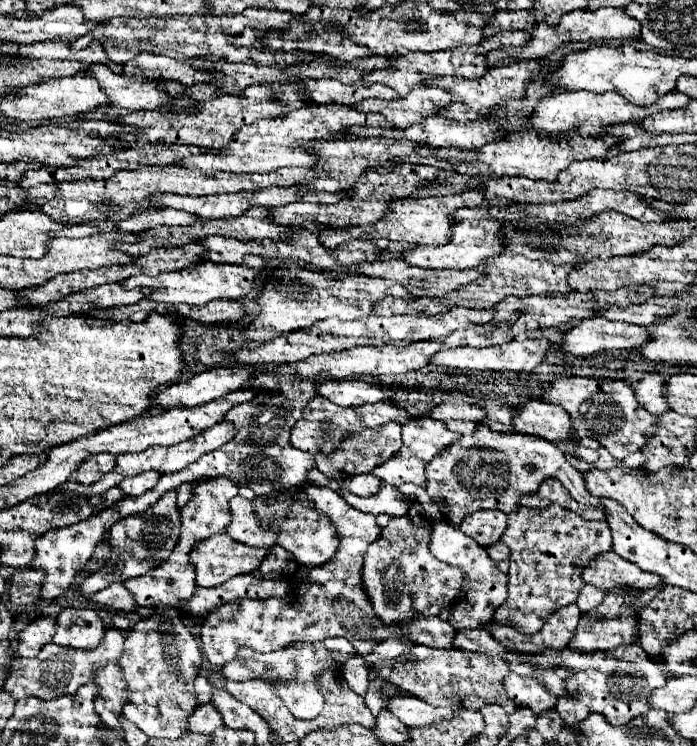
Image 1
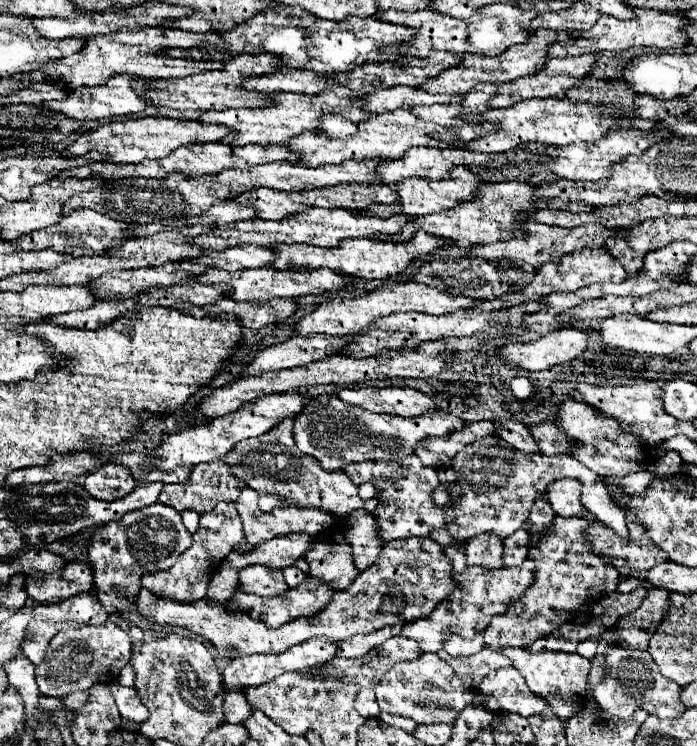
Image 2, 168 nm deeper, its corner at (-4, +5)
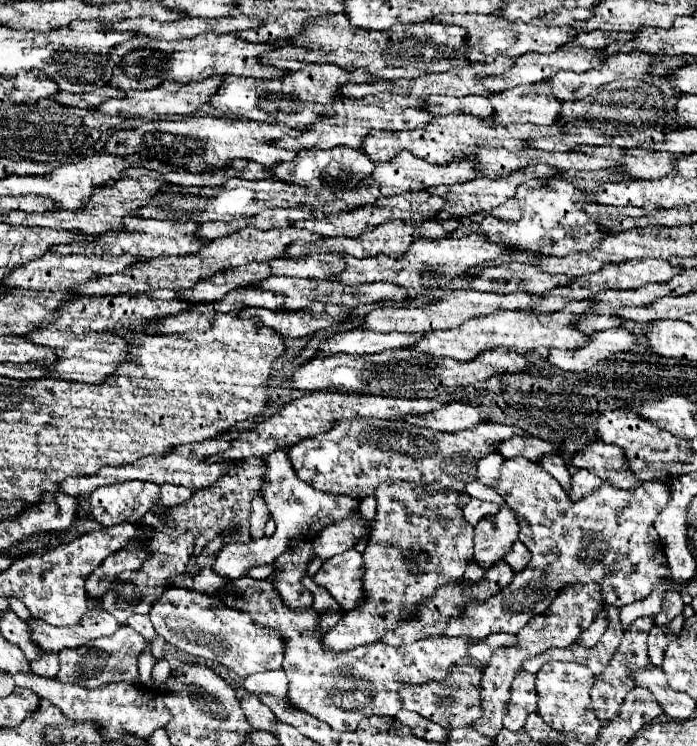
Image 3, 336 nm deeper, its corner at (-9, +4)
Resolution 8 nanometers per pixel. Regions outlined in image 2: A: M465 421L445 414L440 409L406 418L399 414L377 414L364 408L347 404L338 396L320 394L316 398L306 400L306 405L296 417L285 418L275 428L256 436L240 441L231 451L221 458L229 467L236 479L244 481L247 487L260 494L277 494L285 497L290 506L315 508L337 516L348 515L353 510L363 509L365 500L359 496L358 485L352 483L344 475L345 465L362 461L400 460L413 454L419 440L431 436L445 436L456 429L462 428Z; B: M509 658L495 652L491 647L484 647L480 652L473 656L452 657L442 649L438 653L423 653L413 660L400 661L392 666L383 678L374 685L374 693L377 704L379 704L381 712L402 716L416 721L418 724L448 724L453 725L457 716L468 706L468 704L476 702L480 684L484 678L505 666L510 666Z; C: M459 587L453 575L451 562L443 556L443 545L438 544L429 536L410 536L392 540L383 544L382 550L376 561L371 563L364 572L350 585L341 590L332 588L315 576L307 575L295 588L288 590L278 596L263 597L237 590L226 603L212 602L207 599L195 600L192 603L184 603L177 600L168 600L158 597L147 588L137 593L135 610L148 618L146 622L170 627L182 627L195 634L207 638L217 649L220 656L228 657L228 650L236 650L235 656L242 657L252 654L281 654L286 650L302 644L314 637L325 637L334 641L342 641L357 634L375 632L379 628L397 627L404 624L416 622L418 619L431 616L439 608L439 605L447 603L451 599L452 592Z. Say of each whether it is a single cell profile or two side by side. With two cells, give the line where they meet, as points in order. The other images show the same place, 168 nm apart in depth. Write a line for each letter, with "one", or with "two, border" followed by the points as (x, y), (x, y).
A: two, border (295, 417), (292, 426), (295, 445), (301, 451), (312, 455), (323, 469), (342, 471)
B: two, border (436, 654), (451, 667), (460, 682), (476, 694)
C: two, border (337, 591), (317, 614), (296, 618), (275, 628), (244, 613), (229, 612), (225, 603)

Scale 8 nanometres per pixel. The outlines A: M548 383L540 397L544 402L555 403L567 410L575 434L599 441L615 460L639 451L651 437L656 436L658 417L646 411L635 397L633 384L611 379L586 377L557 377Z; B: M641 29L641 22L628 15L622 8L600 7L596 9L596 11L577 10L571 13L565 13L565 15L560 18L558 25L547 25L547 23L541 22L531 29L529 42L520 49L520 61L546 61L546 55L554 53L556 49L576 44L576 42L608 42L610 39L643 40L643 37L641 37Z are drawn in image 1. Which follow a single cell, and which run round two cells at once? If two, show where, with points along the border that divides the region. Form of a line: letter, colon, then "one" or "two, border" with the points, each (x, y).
A: one
B: one

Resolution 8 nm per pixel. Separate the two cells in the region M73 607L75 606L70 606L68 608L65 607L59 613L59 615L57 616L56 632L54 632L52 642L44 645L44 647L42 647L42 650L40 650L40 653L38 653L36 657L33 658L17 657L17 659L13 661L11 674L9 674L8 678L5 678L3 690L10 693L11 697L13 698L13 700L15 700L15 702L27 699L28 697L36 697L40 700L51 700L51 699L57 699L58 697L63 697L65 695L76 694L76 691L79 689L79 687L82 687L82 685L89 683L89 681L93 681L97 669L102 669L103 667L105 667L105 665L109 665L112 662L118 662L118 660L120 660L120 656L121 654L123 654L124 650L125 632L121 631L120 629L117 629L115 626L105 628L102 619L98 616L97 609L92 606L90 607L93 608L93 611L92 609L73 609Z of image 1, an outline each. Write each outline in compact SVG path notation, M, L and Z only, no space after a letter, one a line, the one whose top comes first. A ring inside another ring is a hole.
M75 606L65 607L57 616L56 632L52 639L56 645L65 645L68 648L76 649L92 649L100 644L104 632L106 631L102 619L98 616L97 609L90 606L92 609L73 609Z
M115 626L106 628L100 644L92 649L68 648L65 645L56 645L50 642L33 658L17 657L13 661L11 674L5 678L3 690L10 693L15 702L36 697L40 700L51 700L65 695L76 694L82 685L93 681L97 669L105 665L118 662L123 654L125 632Z

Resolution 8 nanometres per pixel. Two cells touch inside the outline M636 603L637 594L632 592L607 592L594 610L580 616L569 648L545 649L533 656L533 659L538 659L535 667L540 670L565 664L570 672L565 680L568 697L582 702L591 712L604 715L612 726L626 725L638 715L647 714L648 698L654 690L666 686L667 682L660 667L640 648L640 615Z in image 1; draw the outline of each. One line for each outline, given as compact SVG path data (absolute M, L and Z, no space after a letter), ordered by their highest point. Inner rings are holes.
M607 592L604 600L594 610L581 615L577 632L569 642L569 648L578 653L594 653L617 649L620 645L639 644L640 615L637 612L637 594L632 592Z
M639 644L620 645L617 649L594 653L578 653L570 648L545 649L535 653L533 659L538 659L535 667L540 670L565 664L570 672L569 678L565 680L568 697L582 702L591 712L604 715L612 726L626 725L638 715L647 714L648 698L654 690L666 686L667 682L660 667L644 653Z

